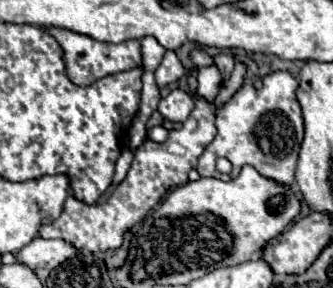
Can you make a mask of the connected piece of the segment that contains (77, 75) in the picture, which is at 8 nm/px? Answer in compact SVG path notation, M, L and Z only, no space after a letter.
M48 27L48 31L56 37L56 41L60 43L60 47L64 49L64 59L66 59L66 73L68 79L78 85L78 87L88 87L94 81L110 75L110 73L118 73L118 71L126 71L132 67L138 67L142 63L140 57L140 41L124 41L118 45L110 45L110 43L102 43L102 41L94 41L86 35L80 33L72 33L66 29L54 29Z

